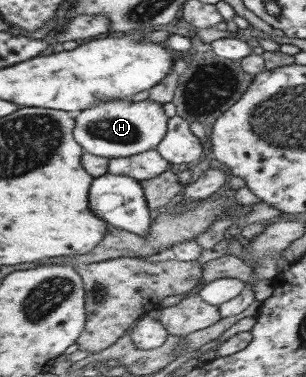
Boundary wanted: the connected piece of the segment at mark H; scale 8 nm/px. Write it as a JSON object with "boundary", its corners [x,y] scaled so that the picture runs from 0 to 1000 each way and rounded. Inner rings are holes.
{"boundary":[[[408,263],[317,271],[239,302],[239,313],[245,337],[232,374],[248,379],[271,403],[350,424],[438,414],[510,395],[516,377],[542,355],[549,318],[526,276],[480,263],[451,271]]]}

